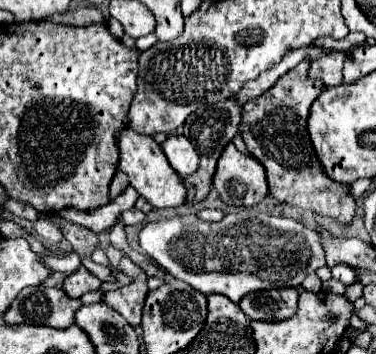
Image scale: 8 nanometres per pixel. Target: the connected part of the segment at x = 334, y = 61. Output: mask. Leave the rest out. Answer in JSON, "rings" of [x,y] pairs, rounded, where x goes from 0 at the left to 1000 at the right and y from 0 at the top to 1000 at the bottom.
{"rings":[[[878,150],[851,161],[846,172],[824,178],[824,201],[819,218],[824,223],[851,223],[867,246],[888,246],[888,240],[910,240],[910,184],[915,184],[920,150]]]}

